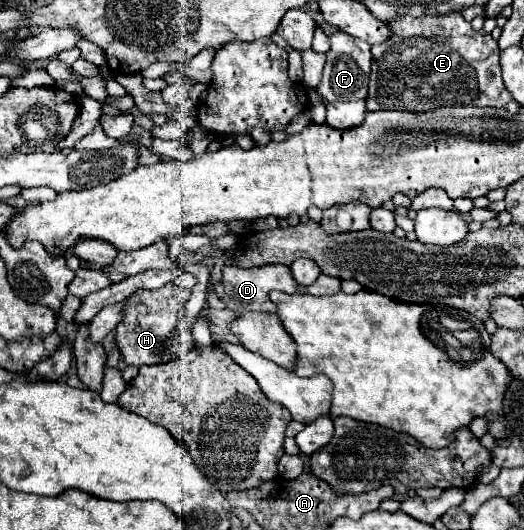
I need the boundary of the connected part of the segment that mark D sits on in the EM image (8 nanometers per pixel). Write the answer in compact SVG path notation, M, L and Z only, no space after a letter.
M229 265L223 269L223 287L225 287L225 297L223 297L223 303L237 311L239 315L241 313L275 313L277 307L271 303L269 299L269 293L273 289L279 289L279 291L285 291L285 293L297 293L299 291L299 285L295 283L293 275L291 275L291 269L287 265L263 265L263 267L251 267L251 269L241 269L237 265Z

